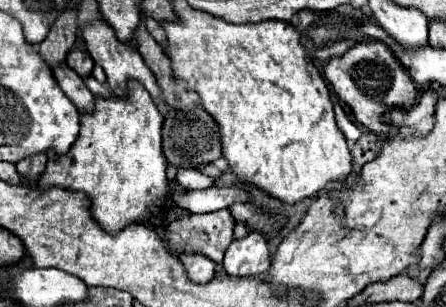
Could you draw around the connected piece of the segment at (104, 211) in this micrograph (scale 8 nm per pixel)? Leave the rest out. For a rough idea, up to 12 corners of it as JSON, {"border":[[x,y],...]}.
{"border":[[137,82],[95,96],[39,188],[83,190],[107,232],[165,208],[163,116]]}

